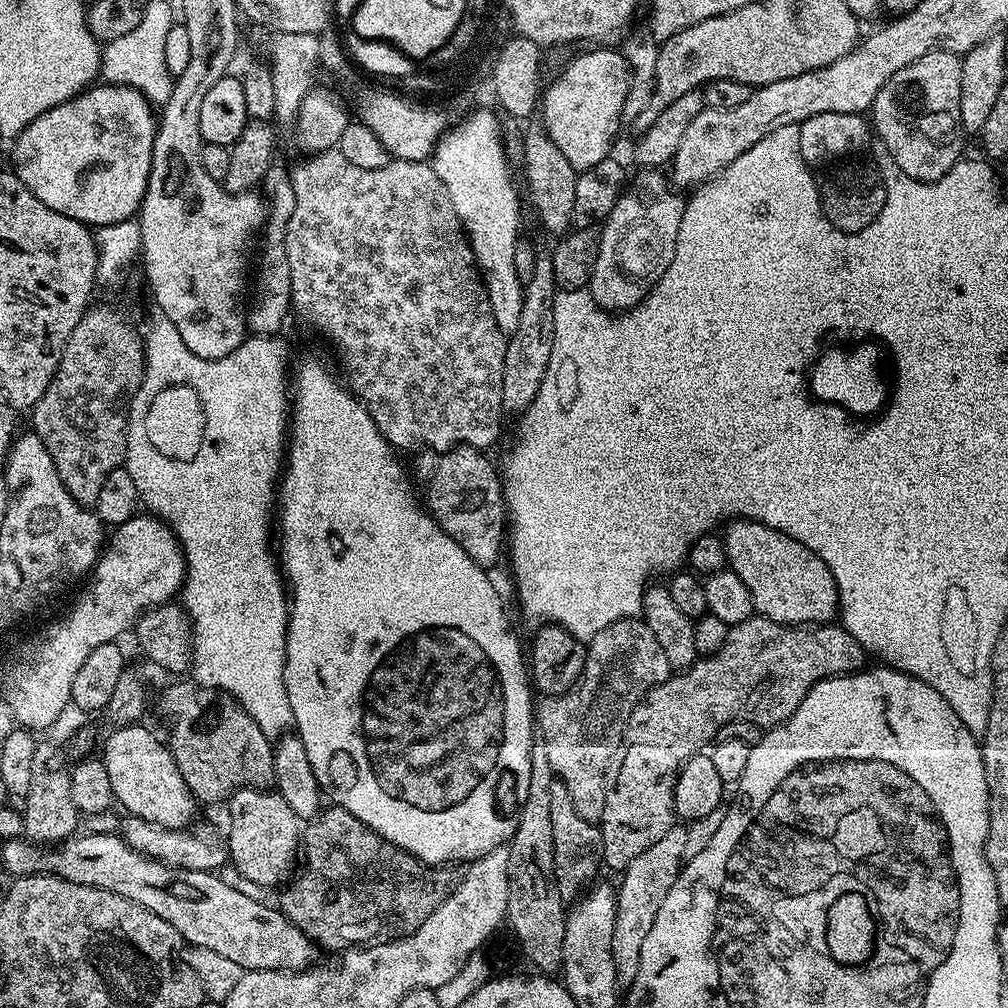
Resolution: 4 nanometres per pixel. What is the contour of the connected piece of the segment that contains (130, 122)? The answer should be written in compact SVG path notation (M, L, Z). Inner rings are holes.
M97 83L95 86L81 92L80 95L72 96L66 102L62 102L58 106L46 110L46 114L34 118L34 122L30 122L30 126L26 126L26 130L22 130L22 134L16 137L14 143L11 145L11 148L13 147L12 160L16 163L14 174L26 186L26 190L30 190L30 194L34 194L34 198L38 198L38 202L50 206L50 210L54 210L58 214L66 214L83 224L103 226L105 224L117 224L123 220L133 219L139 213L140 203L144 200L144 195L146 194L157 123L158 116L154 111L153 105L149 104L148 99L138 90L128 88L124 84Z

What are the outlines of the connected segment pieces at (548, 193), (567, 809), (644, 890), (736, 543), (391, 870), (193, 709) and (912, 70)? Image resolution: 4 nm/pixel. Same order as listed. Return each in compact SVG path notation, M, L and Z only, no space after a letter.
M536 122L523 129L524 133L524 176L528 179L528 196L536 207L536 216L540 224L548 232L560 232L564 234L573 227L572 215L574 214L574 186L578 169L570 166L566 154L554 146L554 142L548 137L543 123Z
M560 780L553 781L550 786L550 795L554 862L556 863L555 880L565 897L576 898L599 877L596 875L599 874L600 868L602 869L601 857L604 854L602 834L593 821L582 818L582 814L574 810L574 802Z
M674 826L650 850L644 850L628 868L623 869L624 876L618 883L616 894L616 917L614 918L614 938L610 942L610 950L614 954L616 981L621 989L631 988L634 978L638 978L638 962L642 962L642 946L646 943L646 934L654 927L654 918L658 918L658 910L666 894L670 894L670 886L680 877L680 869L686 863L687 827Z
M733 519L727 525L728 533L723 533L724 549L728 555L727 567L738 578L742 578L746 590L750 590L753 609L757 613L769 616L779 624L791 624L793 626L811 626L814 624L831 624L837 619L840 610L840 599L838 598L838 586L834 582L834 574L802 542L774 530L770 526L758 523L757 520Z
M335 806L325 807L307 821L302 832L302 864L303 860L300 877L287 885L289 888L281 894L278 908L321 949L344 950L349 946L368 946L375 940L383 942L409 936L446 902L458 883L458 876L452 873L451 867L423 864L418 857L386 842L373 828L358 822L350 810Z
M180 678L161 694L160 712L168 723L166 747L171 752L178 766L178 774L182 774L182 782L186 782L188 791L201 805L216 804L227 801L228 797L238 788L271 789L275 785L272 762L273 745L269 733L254 722L249 714L231 696L214 688L203 687L191 679Z
M941 50L922 54L918 62L902 66L878 90L870 109L870 124L880 135L891 160L910 178L929 184L942 178L961 159L960 91L962 90L961 57L955 52Z

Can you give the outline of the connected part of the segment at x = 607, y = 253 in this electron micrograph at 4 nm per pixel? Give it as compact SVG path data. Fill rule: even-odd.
M640 170L636 181L629 183L624 193L618 198L614 210L604 219L600 228L600 249L598 262L594 262L594 274L590 291L592 300L605 310L627 310L641 304L648 296L649 290L662 278L666 266L674 258L678 230L682 226L682 214L686 203L679 191L673 190L667 175L660 170Z

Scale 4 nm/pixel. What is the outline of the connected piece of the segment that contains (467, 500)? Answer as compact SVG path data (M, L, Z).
M457 446L447 452L424 450L419 454L414 480L422 489L424 507L441 530L450 534L480 568L492 570L500 556L500 543L506 540L506 501L497 465L495 468L481 449L467 446Z

